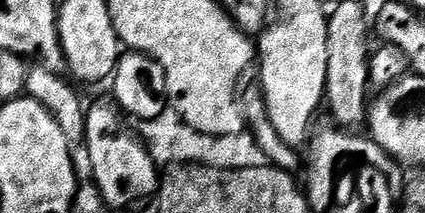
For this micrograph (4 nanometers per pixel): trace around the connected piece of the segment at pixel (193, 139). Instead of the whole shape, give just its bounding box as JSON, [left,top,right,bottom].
[139,107,268,171]

